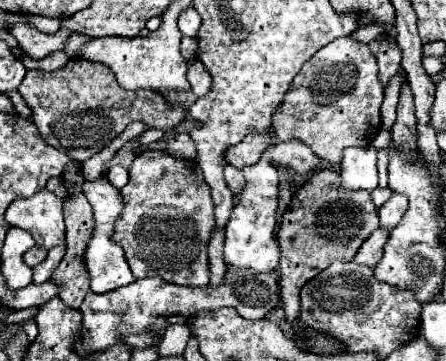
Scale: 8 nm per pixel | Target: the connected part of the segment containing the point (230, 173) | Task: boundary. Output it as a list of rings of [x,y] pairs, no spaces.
[[[228,165],[228,167],[224,169],[224,177],[226,177],[226,183],[228,183],[228,187],[232,189],[234,197],[238,197],[238,193],[242,191],[242,185],[244,185],[242,171],[236,169],[236,167],[230,167],[230,165]]]

